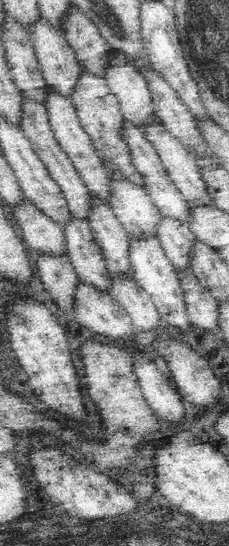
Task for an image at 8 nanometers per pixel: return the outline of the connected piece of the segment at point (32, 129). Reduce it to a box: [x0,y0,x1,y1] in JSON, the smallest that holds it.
[22,99,93,226]

